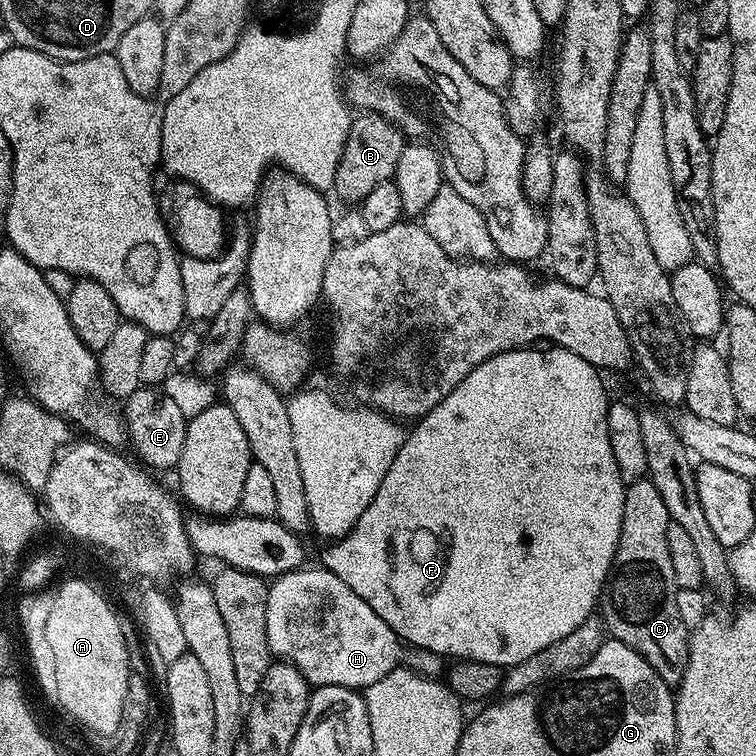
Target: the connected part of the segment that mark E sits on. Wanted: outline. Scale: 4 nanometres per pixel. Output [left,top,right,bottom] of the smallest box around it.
[122,386,189,469]

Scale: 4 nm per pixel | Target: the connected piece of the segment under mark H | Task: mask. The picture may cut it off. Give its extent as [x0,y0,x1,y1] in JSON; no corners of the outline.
[266,566,446,690]

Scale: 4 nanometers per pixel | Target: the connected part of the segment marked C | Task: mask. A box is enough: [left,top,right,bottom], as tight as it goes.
[598,480,690,686]

